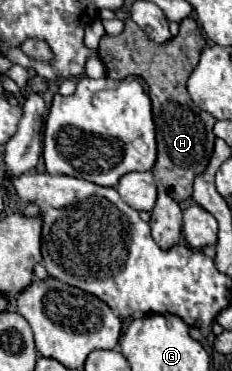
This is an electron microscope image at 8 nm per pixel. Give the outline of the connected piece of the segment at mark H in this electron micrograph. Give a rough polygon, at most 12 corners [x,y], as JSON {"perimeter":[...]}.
{"perimeter":[[129,18],[103,34],[107,76],[149,84],[155,180],[187,200],[213,154],[215,118],[185,88],[205,36],[193,18],[167,44]]}

